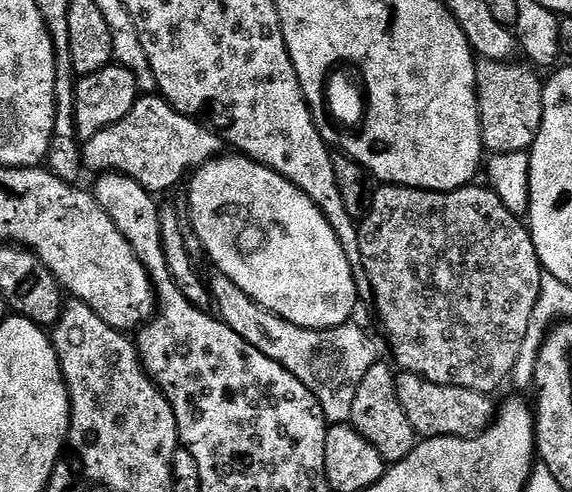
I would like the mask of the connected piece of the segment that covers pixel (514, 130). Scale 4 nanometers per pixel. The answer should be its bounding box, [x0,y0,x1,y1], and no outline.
[476,61,544,154]

